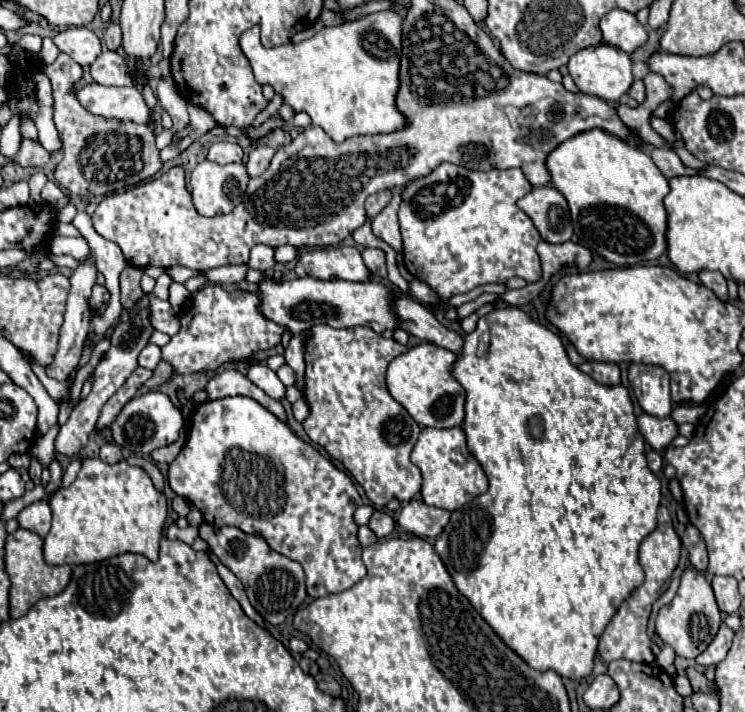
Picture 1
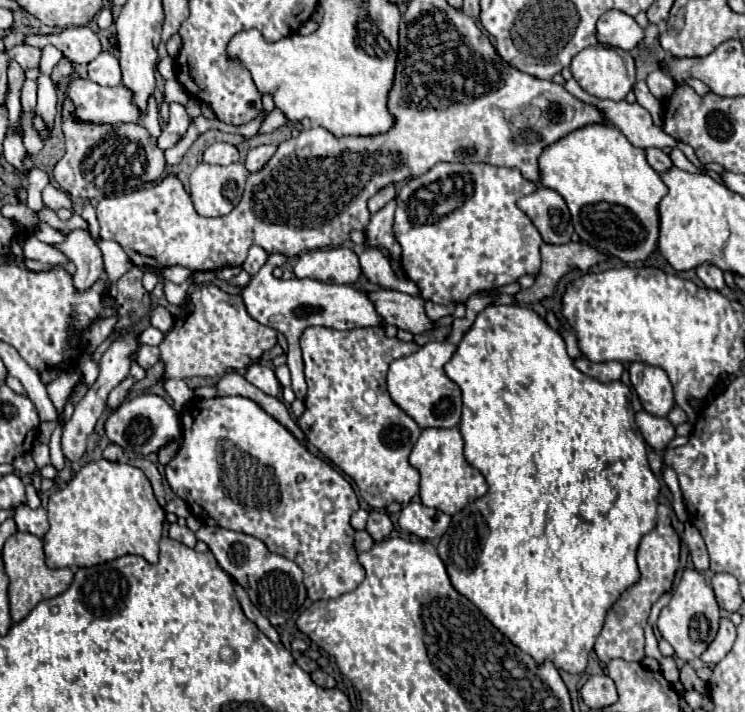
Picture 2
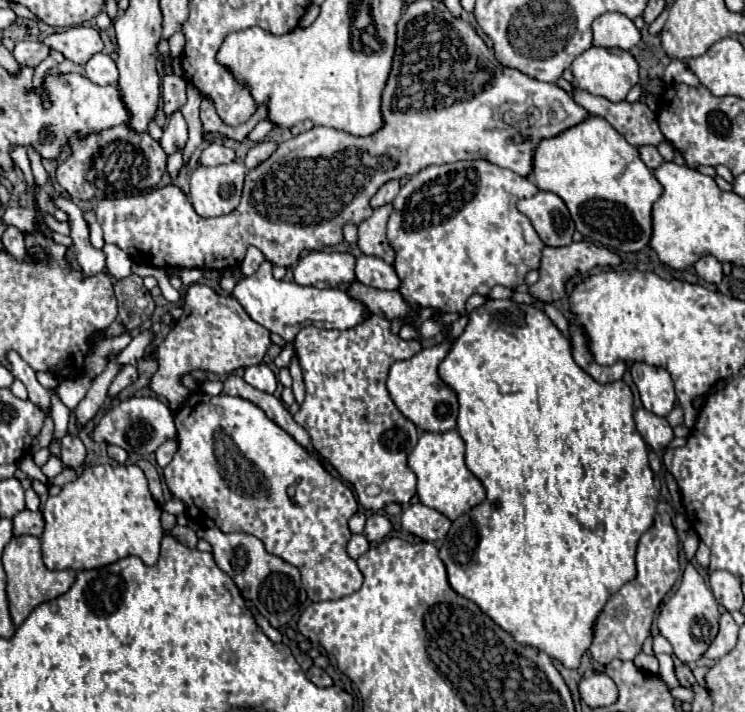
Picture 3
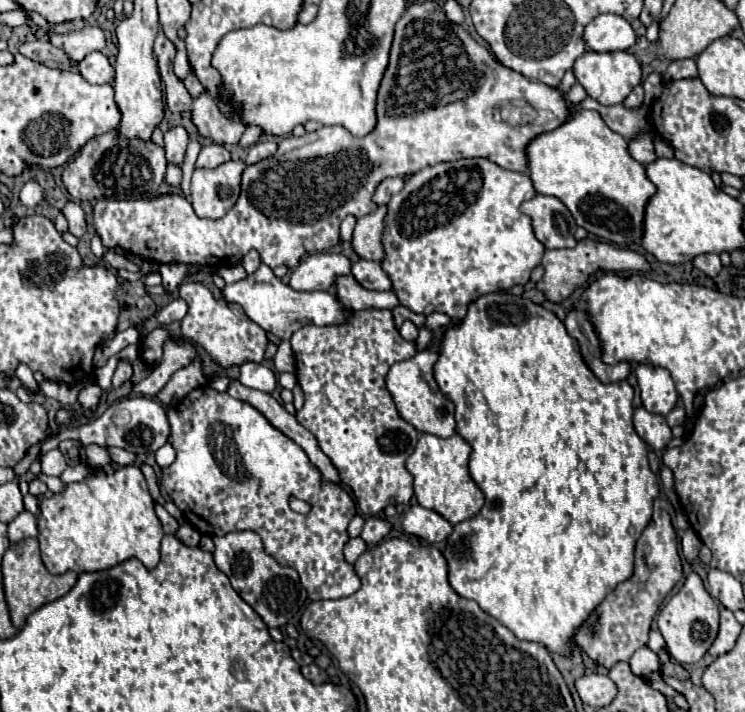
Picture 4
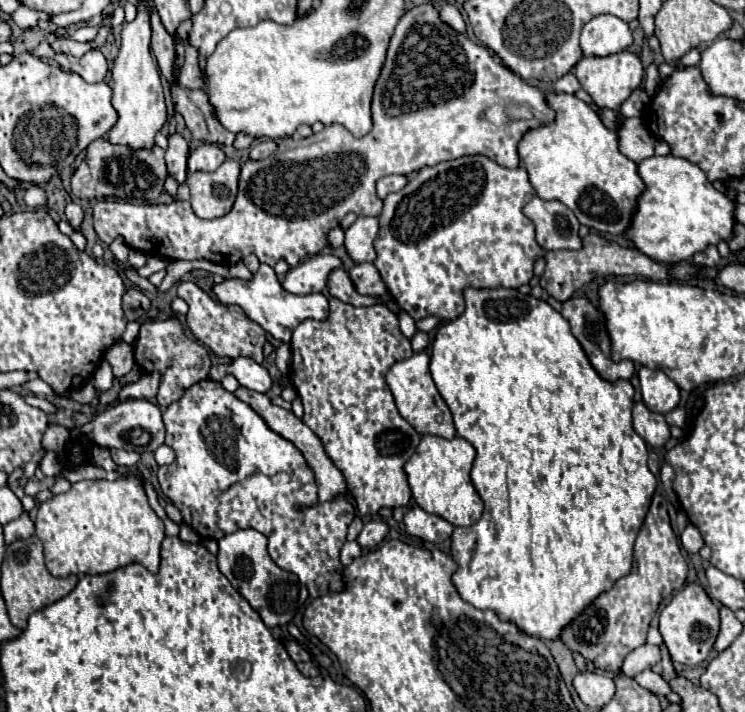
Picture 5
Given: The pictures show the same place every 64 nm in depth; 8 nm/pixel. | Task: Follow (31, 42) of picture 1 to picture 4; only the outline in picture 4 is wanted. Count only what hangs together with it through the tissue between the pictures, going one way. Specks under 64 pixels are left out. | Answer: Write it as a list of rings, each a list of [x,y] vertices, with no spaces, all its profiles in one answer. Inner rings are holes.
[[[88,26],[70,34],[54,34],[50,42],[64,50],[72,60],[82,60],[88,52],[102,50],[106,46],[104,30],[100,26]]]

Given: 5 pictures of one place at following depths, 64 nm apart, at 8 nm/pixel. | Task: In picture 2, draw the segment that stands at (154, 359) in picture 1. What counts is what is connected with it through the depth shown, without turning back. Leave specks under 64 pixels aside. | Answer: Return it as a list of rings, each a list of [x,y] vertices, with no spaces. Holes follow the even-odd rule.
[[[142,346],[140,352],[138,352],[138,360],[136,360],[136,362],[138,362],[142,368],[150,368],[150,366],[154,366],[158,360],[160,360],[160,350],[158,350],[158,346]]]

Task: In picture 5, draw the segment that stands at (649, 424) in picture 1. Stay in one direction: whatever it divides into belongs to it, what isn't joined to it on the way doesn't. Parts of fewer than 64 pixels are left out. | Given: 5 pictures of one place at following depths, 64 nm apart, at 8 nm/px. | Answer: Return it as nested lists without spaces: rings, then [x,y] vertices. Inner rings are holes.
[[[636,402],[636,404],[634,404],[632,416],[634,416],[634,430],[636,430],[650,446],[660,448],[660,446],[664,446],[664,444],[670,440],[670,428],[668,428],[664,416],[658,414],[658,412],[648,410],[644,402]]]

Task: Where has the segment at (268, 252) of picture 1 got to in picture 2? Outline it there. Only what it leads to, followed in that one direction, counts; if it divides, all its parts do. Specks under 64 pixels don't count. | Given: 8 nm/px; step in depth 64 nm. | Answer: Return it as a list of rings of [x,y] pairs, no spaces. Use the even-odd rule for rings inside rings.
[[[252,246],[252,248],[248,250],[246,262],[242,264],[242,270],[246,270],[250,276],[254,276],[254,274],[264,266],[266,258],[268,258],[268,254],[266,254],[260,246]]]

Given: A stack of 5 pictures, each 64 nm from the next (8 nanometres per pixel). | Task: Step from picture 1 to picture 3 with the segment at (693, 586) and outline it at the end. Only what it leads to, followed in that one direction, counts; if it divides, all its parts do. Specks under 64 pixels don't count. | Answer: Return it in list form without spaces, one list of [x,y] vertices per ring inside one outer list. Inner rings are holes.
[[[688,564],[682,576],[682,584],[676,590],[676,594],[662,606],[660,614],[658,614],[658,628],[660,634],[672,644],[674,654],[678,660],[682,660],[684,664],[688,662],[696,662],[710,646],[710,642],[716,638],[718,634],[718,602],[714,600],[710,588],[704,584],[704,578],[698,574],[698,570]]]

